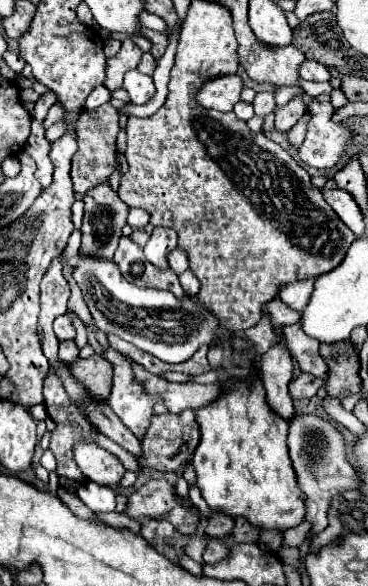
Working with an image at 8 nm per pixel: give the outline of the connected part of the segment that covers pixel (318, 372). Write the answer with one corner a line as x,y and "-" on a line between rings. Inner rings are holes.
299,323
287,325
283,329
283,333
285,333
285,341
291,349
291,355
297,359
299,367
305,373
311,373
325,381
325,377
329,377
329,373
327,373
327,365
325,365
323,357
319,355
319,341
315,341
313,337
307,337
301,331

